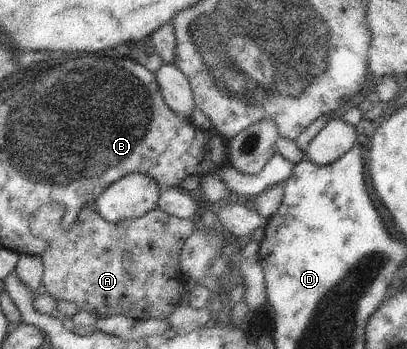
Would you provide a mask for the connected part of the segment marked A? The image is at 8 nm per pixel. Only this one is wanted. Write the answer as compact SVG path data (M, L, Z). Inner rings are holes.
M50 202L35 212L31 221L32 232L38 239L47 242L45 252L40 256L43 261L41 284L46 293L58 300L72 301L79 310L90 311L98 319L124 315L143 323L150 323L152 319L167 319L178 305L186 302L182 287L186 285L187 278L179 266L179 251L199 221L185 220L156 207L138 219L111 222L104 219L90 203L82 206L74 223L63 230L65 211L64 204Z

